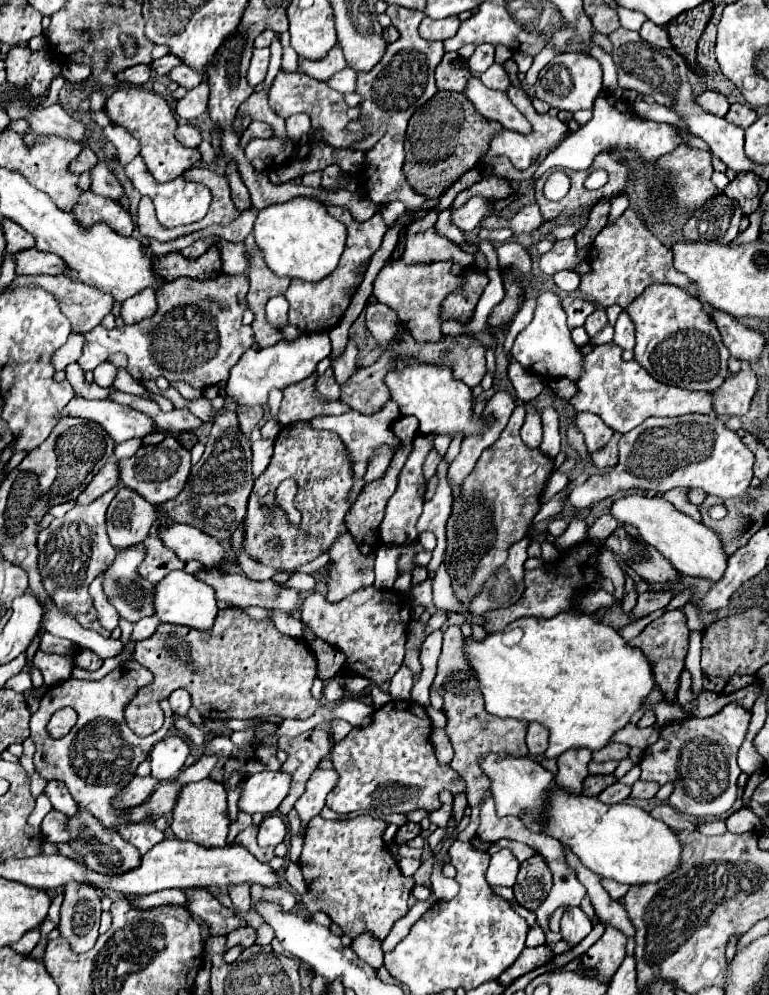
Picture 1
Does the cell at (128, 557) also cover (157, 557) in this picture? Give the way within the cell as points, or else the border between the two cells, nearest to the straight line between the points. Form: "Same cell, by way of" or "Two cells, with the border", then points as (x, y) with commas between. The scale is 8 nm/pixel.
Two cells, with the border (142, 543), (145, 548), (145, 558), (142, 564), (140, 564), (138, 572), (142, 575), (142, 578), (149, 580), (155, 585)

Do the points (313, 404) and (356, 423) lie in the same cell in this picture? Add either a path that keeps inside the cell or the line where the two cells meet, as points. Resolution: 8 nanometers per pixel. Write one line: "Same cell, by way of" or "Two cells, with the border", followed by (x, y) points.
Two cells, with the border (310, 421), (312, 420), (312, 418), (316, 418), (316, 416), (345, 414), (346, 412), (349, 412), (349, 409)

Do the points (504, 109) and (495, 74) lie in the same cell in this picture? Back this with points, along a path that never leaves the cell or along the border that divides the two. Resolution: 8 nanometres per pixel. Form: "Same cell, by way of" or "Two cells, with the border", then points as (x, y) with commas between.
Two cells, with the border (478, 76), (479, 79), (482, 81), (482, 84), (486, 85), (486, 88), (507, 92)

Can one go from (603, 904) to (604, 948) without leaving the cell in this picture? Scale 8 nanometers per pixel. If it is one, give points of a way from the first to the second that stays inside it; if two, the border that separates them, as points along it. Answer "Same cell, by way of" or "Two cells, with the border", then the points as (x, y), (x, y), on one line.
Two cells, with the border (607, 927), (611, 926), (612, 928), (617, 928), (618, 930), (621, 930), (627, 936), (627, 938)

